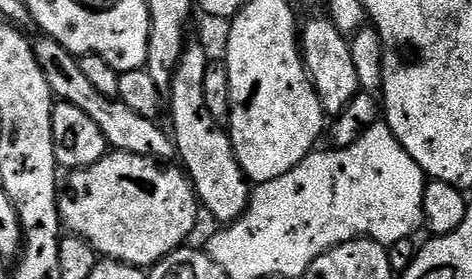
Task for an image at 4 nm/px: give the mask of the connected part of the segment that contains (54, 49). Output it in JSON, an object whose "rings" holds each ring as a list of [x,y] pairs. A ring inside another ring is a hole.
{"rings":[[[39,37],[34,40],[35,56],[41,65],[41,73],[45,73],[45,81],[49,81],[49,89],[56,100],[77,105],[85,117],[93,120],[93,125],[101,129],[108,148],[134,155],[148,155],[151,159],[171,161],[176,158],[174,138],[166,130],[158,126],[156,120],[149,117],[141,117],[141,113],[133,113],[129,105],[120,103],[118,98],[110,99],[105,93],[100,93],[81,73],[81,65],[78,58],[66,51],[56,39]]]}

